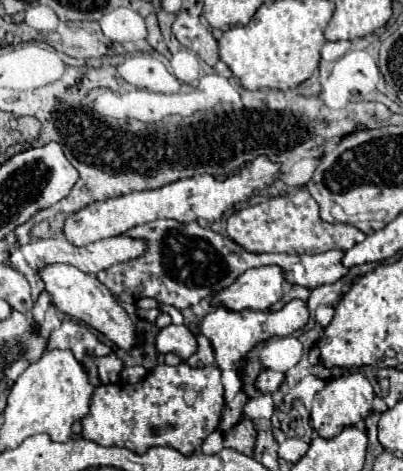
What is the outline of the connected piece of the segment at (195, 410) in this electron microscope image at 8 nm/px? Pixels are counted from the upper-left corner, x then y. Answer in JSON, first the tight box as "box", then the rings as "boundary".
{"box":[81,364,223,454],"boundary":[[[159,364],[137,384],[97,386],[89,414],[81,420],[81,436],[101,446],[121,446],[135,454],[143,454],[151,446],[169,446],[181,454],[193,454],[219,426],[223,404],[221,370],[215,364],[203,368]]]}

